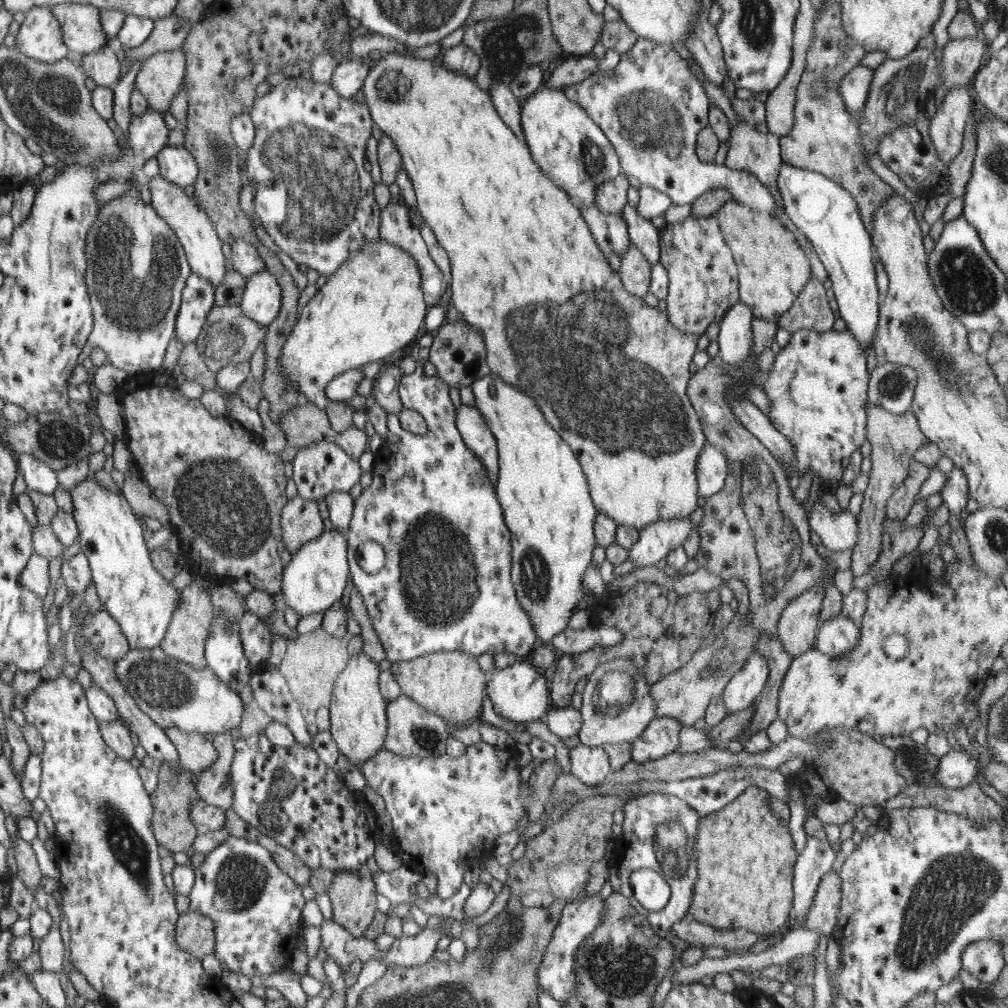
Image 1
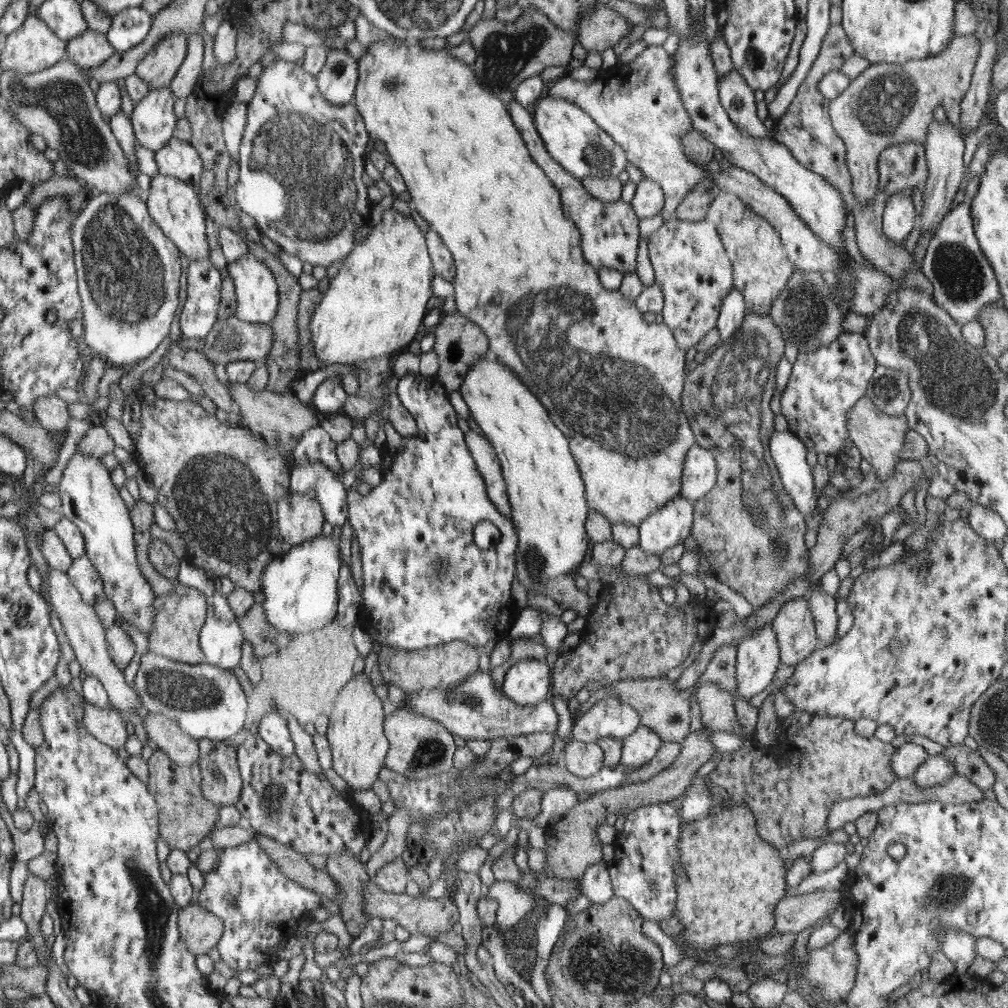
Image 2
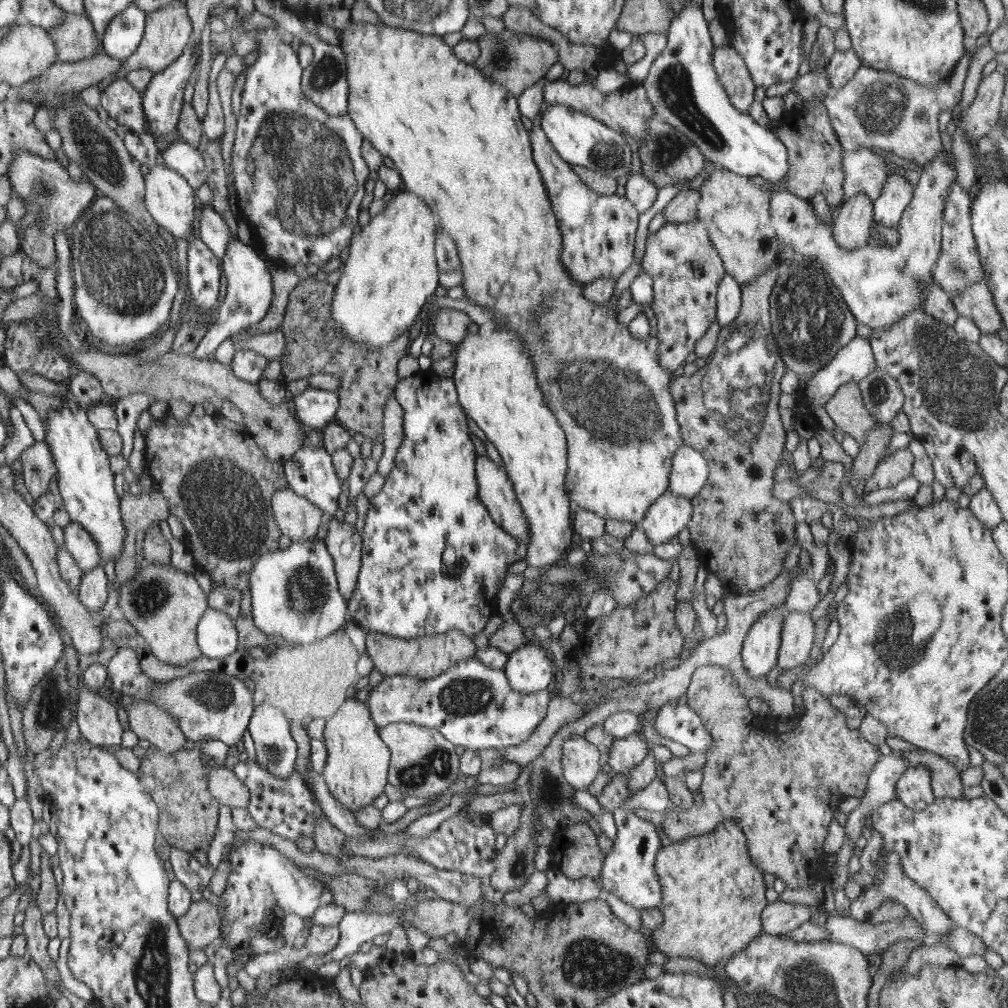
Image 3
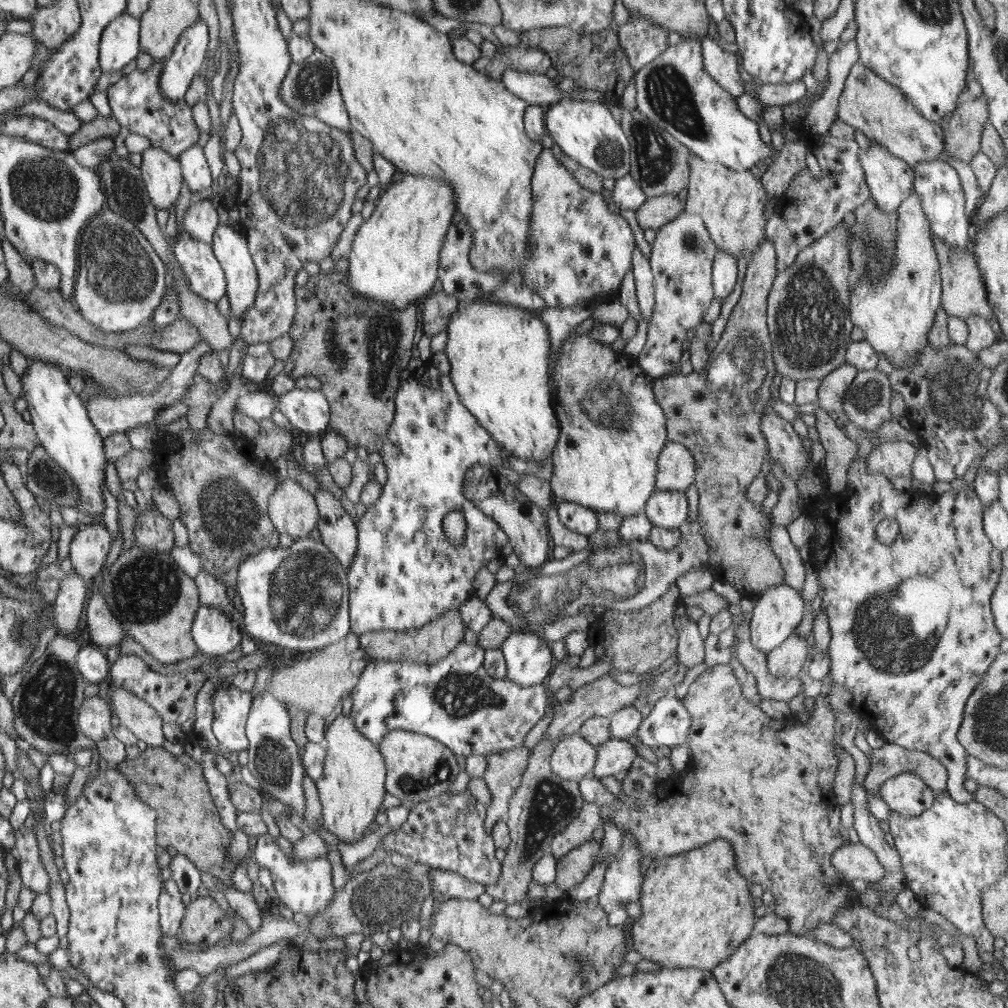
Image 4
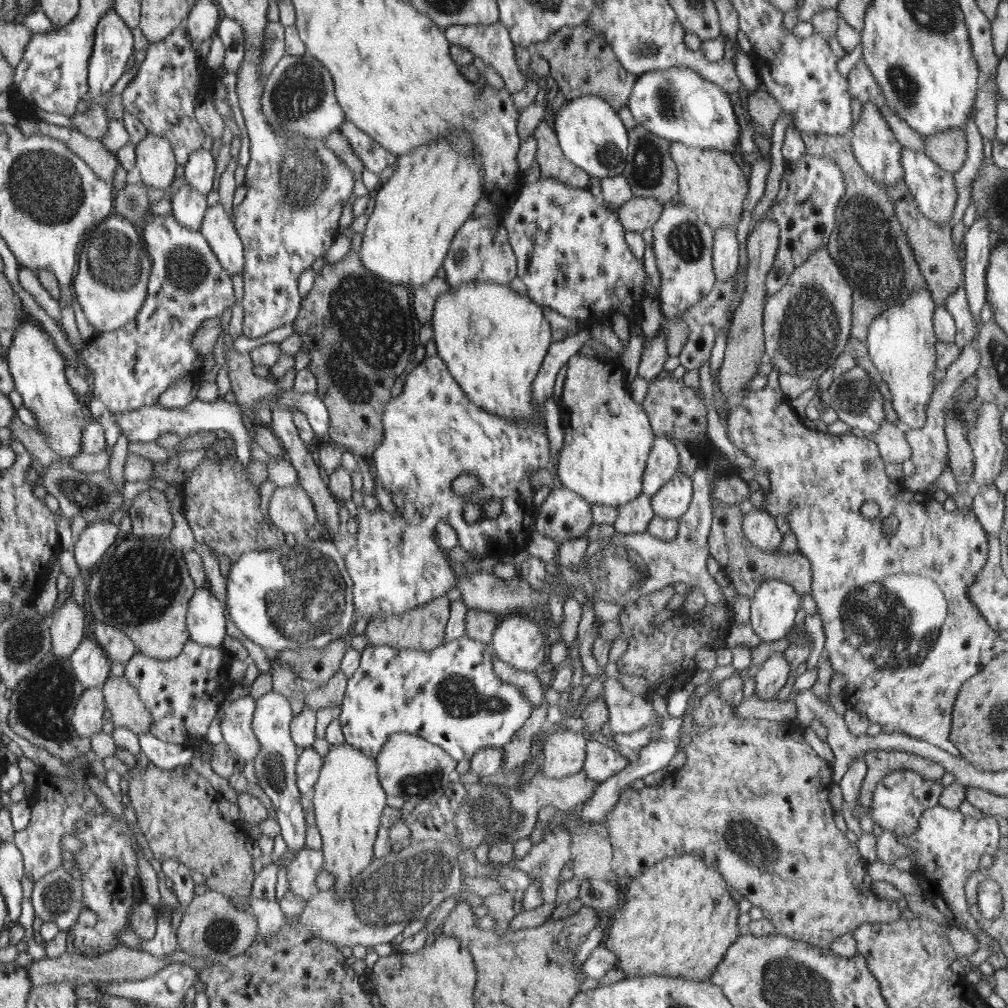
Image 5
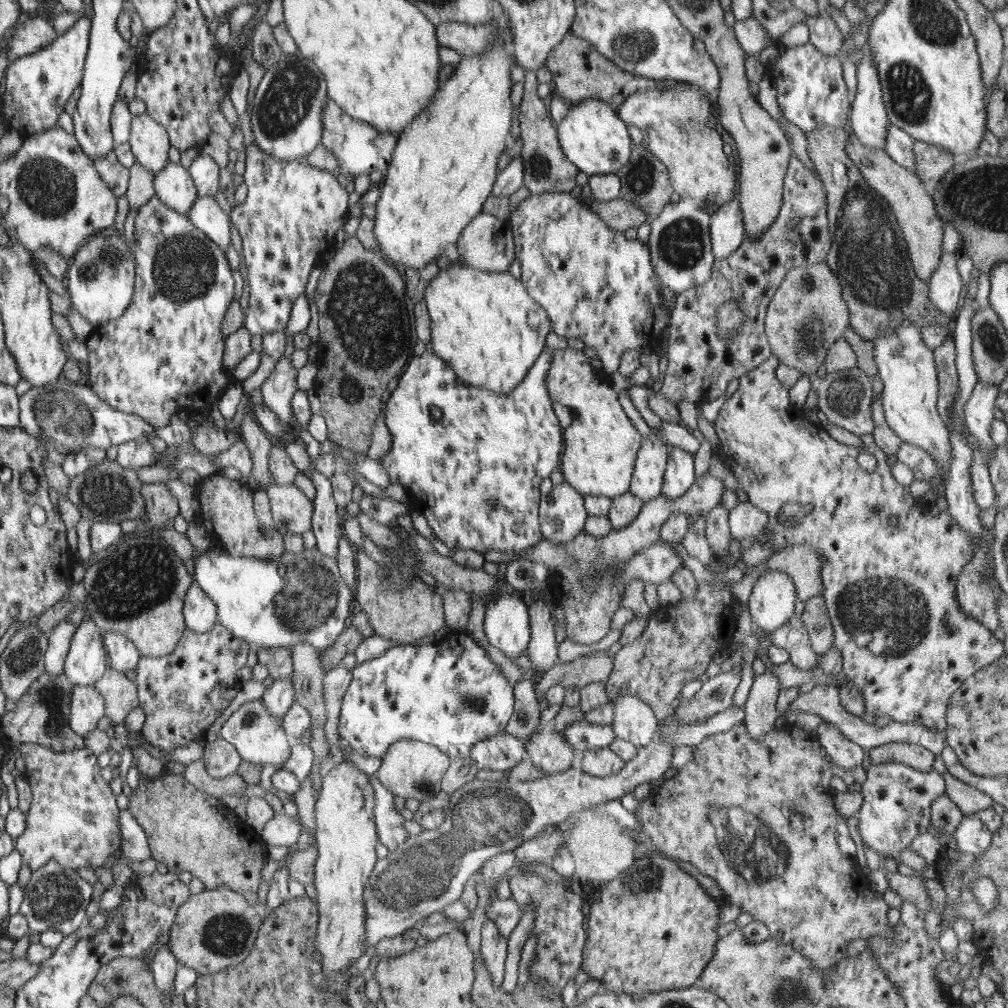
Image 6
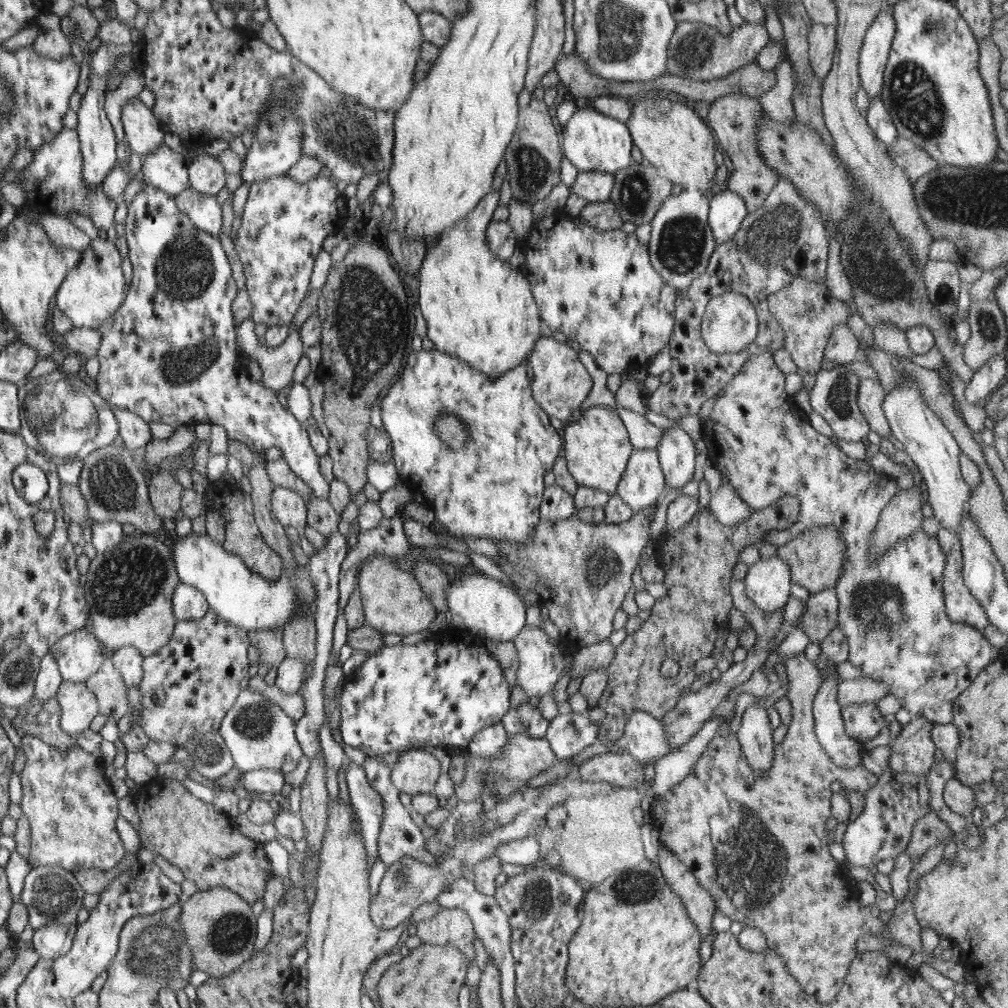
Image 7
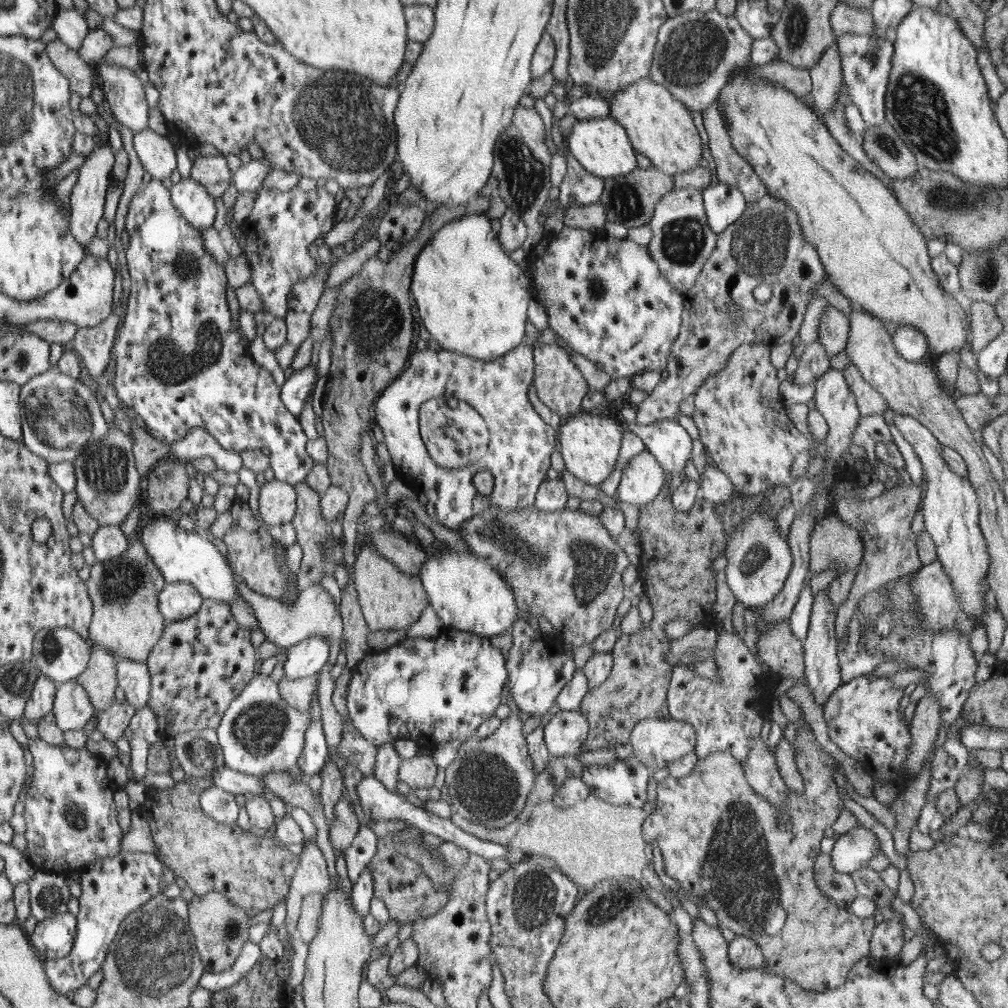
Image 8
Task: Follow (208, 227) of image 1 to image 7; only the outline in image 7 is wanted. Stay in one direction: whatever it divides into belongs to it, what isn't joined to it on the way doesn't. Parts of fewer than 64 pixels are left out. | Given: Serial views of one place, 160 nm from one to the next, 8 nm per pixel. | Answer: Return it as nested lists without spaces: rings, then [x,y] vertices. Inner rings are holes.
[[[139,95],[129,98],[128,104],[123,106],[121,119],[125,130],[124,141],[140,157],[143,158],[162,145],[164,130]]]

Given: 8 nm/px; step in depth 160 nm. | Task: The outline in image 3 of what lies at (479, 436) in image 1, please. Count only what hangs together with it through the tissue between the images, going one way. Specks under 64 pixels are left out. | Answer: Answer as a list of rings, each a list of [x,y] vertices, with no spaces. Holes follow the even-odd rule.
[[[488,455],[477,460],[478,497],[492,517],[522,544],[529,542],[529,526],[518,503],[512,481]]]

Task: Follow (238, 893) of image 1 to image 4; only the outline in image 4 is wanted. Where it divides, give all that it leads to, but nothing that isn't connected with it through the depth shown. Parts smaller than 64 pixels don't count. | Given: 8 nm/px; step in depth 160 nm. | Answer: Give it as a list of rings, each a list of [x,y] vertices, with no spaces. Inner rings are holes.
[[[266,832],[257,837],[252,854],[244,858],[246,862],[254,861],[260,869],[268,869],[274,883],[274,892],[278,903],[284,904],[292,913],[302,913],[306,917],[316,917],[318,913],[329,908],[330,901],[336,896],[332,880],[332,866],[327,858],[293,862],[285,856],[278,842]]]

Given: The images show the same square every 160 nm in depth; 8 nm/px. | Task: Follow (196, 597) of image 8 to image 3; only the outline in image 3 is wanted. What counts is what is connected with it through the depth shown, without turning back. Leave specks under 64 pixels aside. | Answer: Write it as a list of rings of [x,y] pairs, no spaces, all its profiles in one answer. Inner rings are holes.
[[[210,608],[197,626],[197,644],[208,658],[226,658],[236,652],[240,633],[229,613]]]

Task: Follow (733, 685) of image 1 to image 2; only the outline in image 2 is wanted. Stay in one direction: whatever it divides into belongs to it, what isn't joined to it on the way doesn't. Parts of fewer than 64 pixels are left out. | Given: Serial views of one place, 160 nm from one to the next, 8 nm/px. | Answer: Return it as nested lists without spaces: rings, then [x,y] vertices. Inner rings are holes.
[[[766,623],[759,632],[741,640],[736,650],[737,694],[752,698],[770,686],[782,665],[777,636],[771,623]]]

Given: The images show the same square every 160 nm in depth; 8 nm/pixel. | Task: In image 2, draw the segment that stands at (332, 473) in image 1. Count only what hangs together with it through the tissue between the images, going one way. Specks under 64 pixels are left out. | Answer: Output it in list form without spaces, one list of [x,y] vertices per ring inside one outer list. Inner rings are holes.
[[[320,426],[310,428],[294,448],[295,464],[318,461],[343,478],[343,466],[338,460],[336,448],[337,444],[332,442],[332,438]]]

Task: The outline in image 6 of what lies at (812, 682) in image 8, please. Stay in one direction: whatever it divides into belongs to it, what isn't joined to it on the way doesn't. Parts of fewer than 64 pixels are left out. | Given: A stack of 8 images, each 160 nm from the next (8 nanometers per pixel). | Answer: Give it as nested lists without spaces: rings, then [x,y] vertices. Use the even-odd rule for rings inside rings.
[[[824,720],[815,733],[816,739],[834,763],[844,769],[852,770],[862,764],[865,749],[840,733],[837,726]]]

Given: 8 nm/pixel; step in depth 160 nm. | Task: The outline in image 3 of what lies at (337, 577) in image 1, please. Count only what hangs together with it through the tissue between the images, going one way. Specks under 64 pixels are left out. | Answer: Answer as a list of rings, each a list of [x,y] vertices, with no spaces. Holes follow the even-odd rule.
[[[318,538],[292,543],[286,549],[268,552],[254,563],[249,572],[249,590],[252,595],[254,624],[267,635],[283,640],[285,644],[309,644],[322,640],[344,626],[346,602],[337,583],[336,565],[325,541]]]

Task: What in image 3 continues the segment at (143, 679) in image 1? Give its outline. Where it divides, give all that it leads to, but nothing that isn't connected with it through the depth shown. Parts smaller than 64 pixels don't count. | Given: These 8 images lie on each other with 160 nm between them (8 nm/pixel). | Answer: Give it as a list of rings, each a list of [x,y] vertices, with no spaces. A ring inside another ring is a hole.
[[[200,671],[188,676],[160,682],[159,687],[154,687],[151,690],[151,702],[160,708],[164,708],[178,722],[185,736],[196,744],[207,740],[207,738],[212,738],[229,746],[235,745],[242,738],[242,734],[246,732],[248,720],[250,720],[250,716],[253,716],[252,712],[255,711],[252,692],[244,686],[242,679],[223,672]]]

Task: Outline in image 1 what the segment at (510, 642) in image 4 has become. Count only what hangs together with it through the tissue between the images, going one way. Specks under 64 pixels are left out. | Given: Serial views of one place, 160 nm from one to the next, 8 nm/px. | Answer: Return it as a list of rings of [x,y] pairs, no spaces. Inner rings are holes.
[[[517,660],[503,669],[497,669],[492,676],[486,692],[492,702],[494,712],[514,722],[540,720],[548,710],[548,686],[538,667],[529,660]]]

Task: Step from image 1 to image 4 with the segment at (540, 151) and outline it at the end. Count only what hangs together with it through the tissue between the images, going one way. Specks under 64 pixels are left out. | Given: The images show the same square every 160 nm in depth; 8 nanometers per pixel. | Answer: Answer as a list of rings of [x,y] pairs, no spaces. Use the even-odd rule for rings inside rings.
[[[560,100],[545,108],[545,124],[555,144],[562,148],[562,152],[578,165],[597,172],[602,178],[619,179],[630,172],[630,143],[621,124],[610,113],[603,101],[570,101]]]

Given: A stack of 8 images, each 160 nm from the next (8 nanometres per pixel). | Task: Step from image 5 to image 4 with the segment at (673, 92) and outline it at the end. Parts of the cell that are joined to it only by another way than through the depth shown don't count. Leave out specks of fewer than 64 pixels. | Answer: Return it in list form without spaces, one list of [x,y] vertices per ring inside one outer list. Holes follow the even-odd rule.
[[[684,37],[680,44],[669,46],[660,56],[636,72],[637,109],[700,159],[708,163],[722,164],[738,172],[750,171],[753,166],[772,156],[772,143],[766,144],[762,141],[758,124],[742,114],[736,105],[737,100],[705,71],[702,43],[700,39]]]

